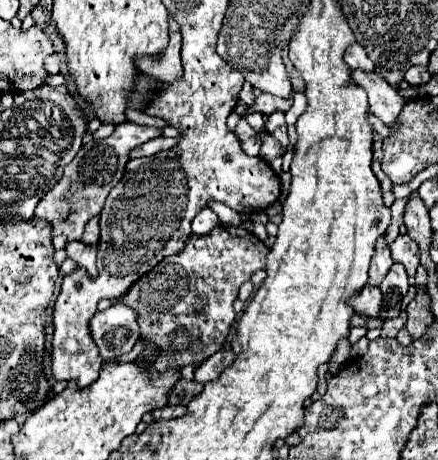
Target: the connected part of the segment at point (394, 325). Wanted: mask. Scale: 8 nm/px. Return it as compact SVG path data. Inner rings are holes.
M404 311L398 317L394 317L394 319L386 319L384 325L382 325L382 337L394 339L396 333L404 327L404 323L406 323L406 313Z

